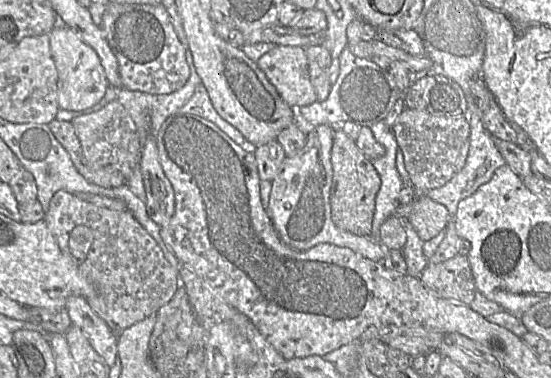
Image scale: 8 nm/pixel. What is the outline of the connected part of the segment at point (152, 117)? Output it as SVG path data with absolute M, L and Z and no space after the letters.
M185 50L185 57L190 76L185 85L173 93L149 94L125 88L118 90L117 100L124 106L136 125L141 149L149 133L157 134L163 122L187 103L196 86L201 83L190 50Z

